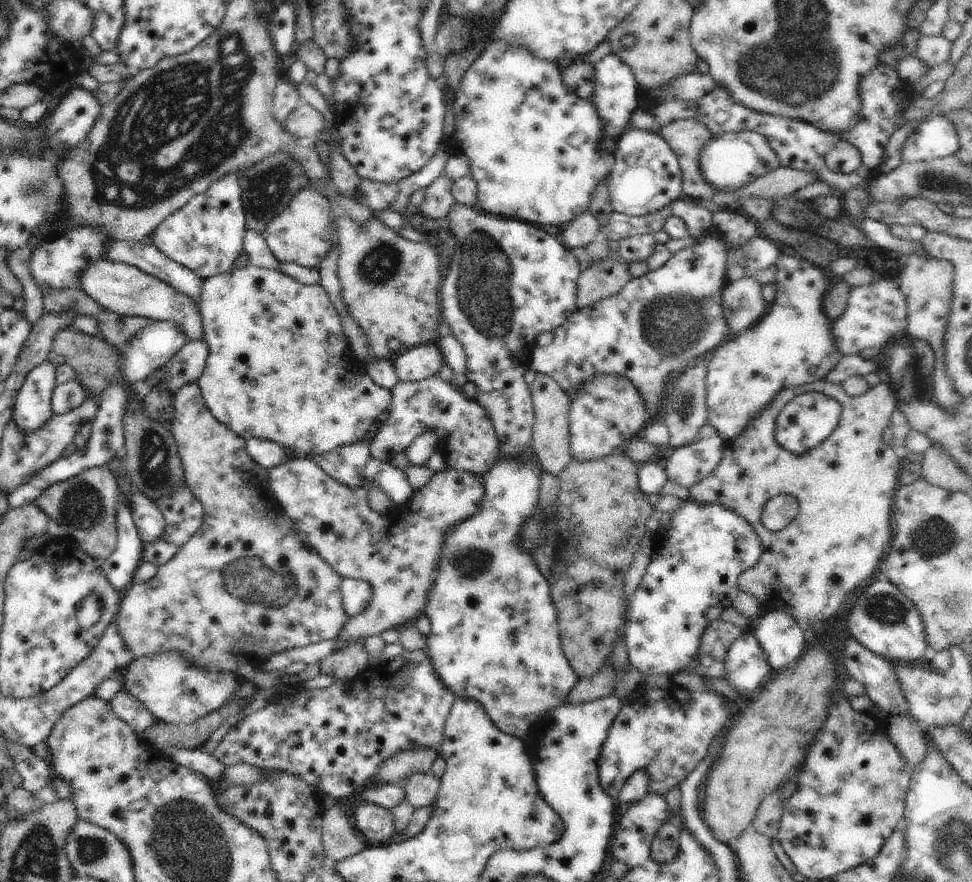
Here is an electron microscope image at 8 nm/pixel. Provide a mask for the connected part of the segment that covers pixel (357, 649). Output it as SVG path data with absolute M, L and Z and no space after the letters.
M353 641L348 646L332 651L319 665L322 673L347 681L369 668L367 663L370 658L365 643Z

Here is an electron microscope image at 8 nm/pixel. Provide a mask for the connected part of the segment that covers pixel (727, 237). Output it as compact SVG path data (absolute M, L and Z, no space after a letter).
M725 209L713 213L713 222L721 231L724 244L728 247L743 245L758 234L758 228L754 222L743 215Z

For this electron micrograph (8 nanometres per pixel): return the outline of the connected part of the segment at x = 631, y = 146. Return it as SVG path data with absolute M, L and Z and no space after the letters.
M633 130L624 133L616 142L613 171L606 182L611 205L616 213L641 217L662 210L683 192L683 178L678 157L672 147L659 134Z

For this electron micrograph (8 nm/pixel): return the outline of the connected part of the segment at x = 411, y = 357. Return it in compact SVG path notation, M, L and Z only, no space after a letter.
M437 341L410 348L396 359L396 374L402 382L415 383L436 376L445 365L446 355Z

